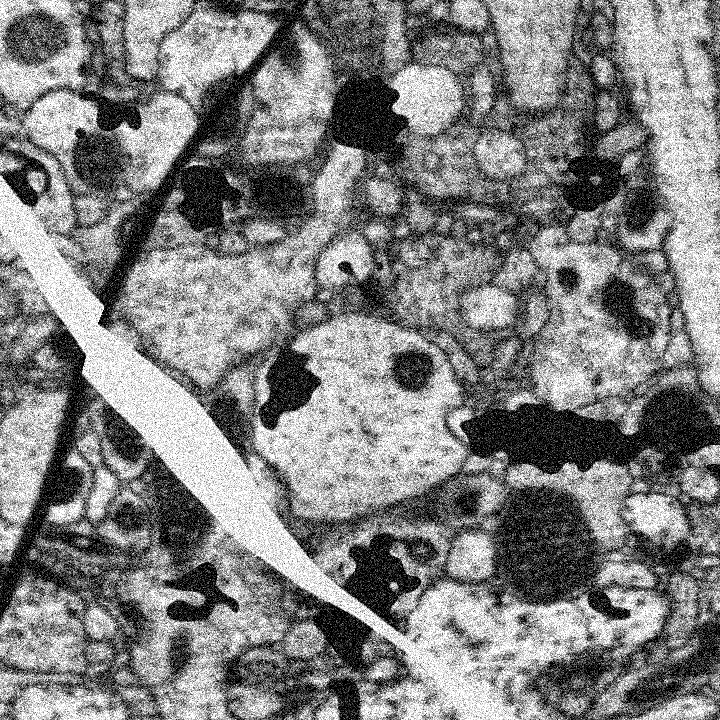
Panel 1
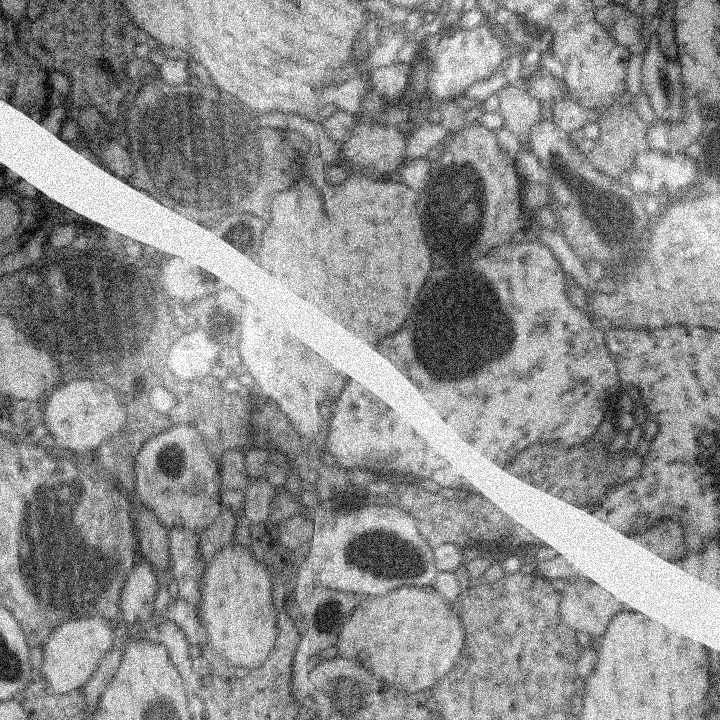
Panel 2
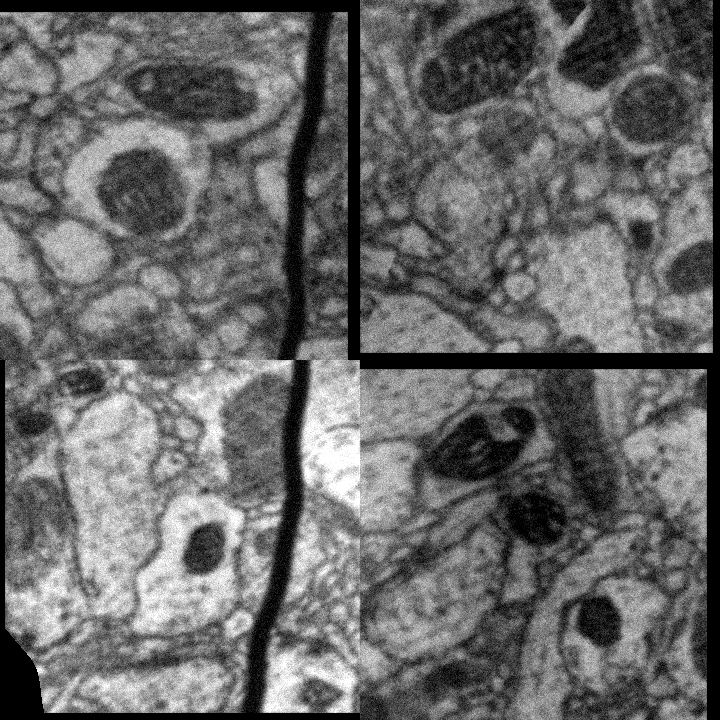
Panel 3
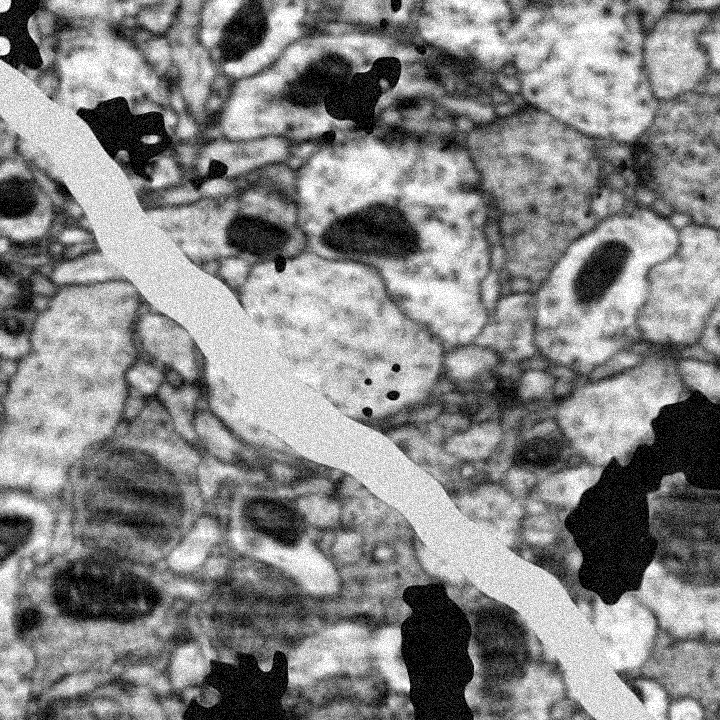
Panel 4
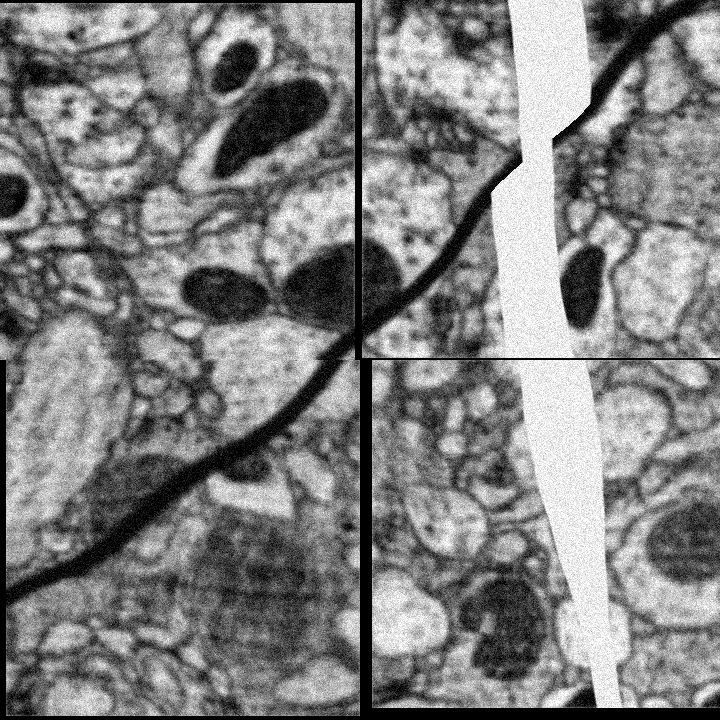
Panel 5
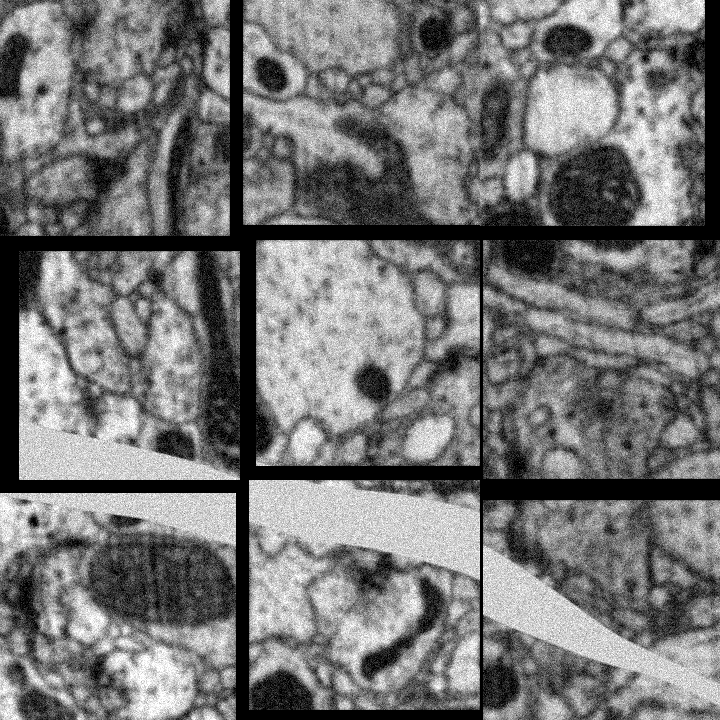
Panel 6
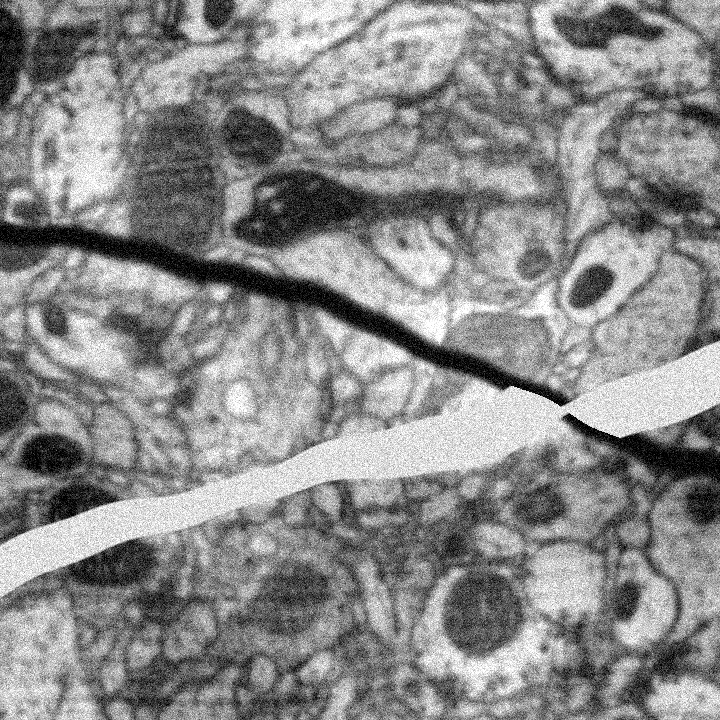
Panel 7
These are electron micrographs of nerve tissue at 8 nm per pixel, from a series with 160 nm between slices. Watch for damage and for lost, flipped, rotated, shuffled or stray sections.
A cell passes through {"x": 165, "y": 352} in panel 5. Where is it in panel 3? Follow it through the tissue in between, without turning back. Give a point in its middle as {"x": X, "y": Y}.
{"x": 533, "y": 333}

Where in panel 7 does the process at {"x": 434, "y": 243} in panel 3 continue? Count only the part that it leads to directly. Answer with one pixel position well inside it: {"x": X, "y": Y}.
{"x": 328, "y": 497}

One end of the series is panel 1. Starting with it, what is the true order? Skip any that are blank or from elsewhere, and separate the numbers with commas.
1, 6, 7, 3, 4, 5, 2

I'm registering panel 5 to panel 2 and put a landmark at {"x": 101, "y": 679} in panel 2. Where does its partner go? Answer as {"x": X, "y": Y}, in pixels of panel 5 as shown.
{"x": 620, "y": 612}

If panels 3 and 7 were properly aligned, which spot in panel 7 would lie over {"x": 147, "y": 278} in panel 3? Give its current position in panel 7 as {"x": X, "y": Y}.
{"x": 506, "y": 545}

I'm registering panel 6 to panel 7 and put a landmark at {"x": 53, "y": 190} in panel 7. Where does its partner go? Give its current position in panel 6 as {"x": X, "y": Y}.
{"x": 175, "y": 701}

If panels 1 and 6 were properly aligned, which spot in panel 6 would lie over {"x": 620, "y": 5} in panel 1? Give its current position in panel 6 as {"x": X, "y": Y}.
{"x": 692, "y": 633}

